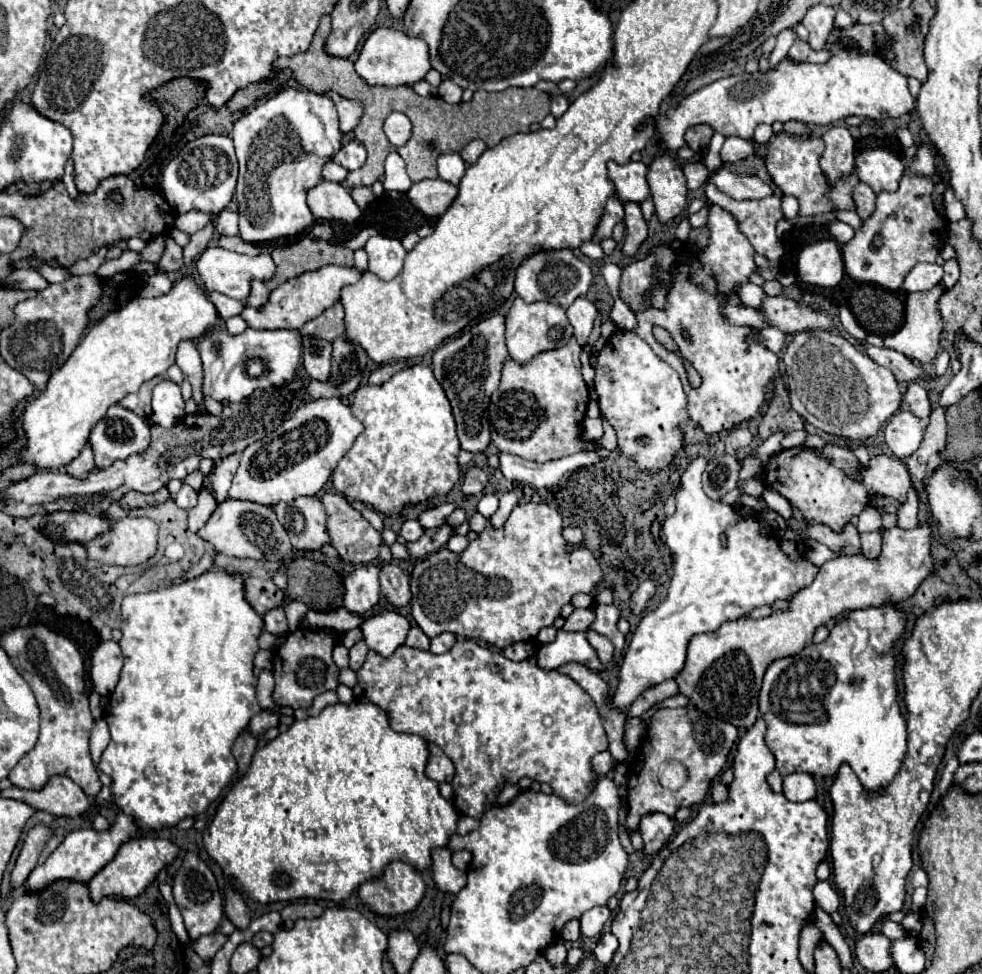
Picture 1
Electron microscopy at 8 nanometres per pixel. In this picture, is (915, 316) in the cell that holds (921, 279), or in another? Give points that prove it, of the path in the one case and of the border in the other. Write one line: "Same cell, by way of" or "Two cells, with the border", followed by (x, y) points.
Two cells, with the border (906, 294), (927, 291), (928, 289), (934, 287), (934, 285), (941, 284)

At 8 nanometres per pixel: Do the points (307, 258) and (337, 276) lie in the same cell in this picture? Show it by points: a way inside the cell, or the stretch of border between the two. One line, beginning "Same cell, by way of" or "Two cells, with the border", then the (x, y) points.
Two cells, with the border (271, 290), (294, 277), (298, 277), (298, 275), (302, 275), (302, 273), (316, 271), (316, 269), (321, 269), (326, 265), (354, 267)

